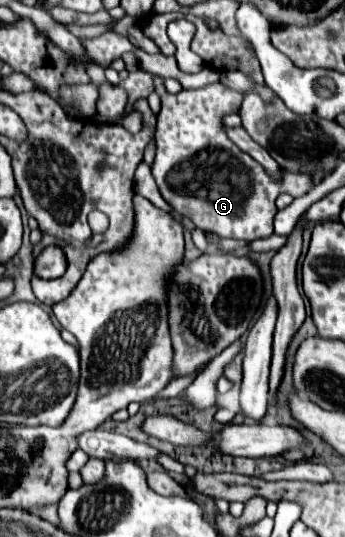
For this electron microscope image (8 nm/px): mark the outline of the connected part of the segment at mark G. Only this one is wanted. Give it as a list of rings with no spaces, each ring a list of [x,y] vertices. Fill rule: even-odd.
[[[158,77],[156,91],[162,99],[162,109],[157,115],[152,175],[166,203],[202,231],[212,231],[222,237],[270,237],[274,233],[272,221],[278,211],[274,205],[276,197],[280,193],[292,193],[292,197],[304,195],[312,187],[308,175],[284,171],[284,183],[274,183],[250,155],[230,141],[224,131],[224,115],[240,111],[244,99],[240,91],[222,83],[210,83],[202,89],[182,89],[172,95],[162,87],[162,79]],[[184,165],[208,165],[204,185],[200,185],[202,191],[184,191]],[[242,179],[248,179],[246,191]]]

